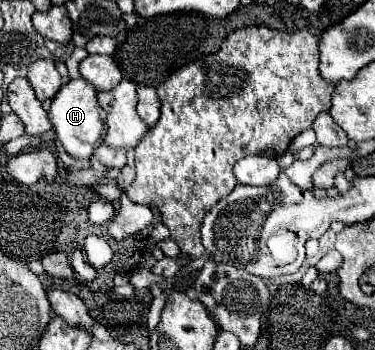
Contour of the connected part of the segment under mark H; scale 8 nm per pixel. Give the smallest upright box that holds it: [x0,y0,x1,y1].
[48,78,106,158]

